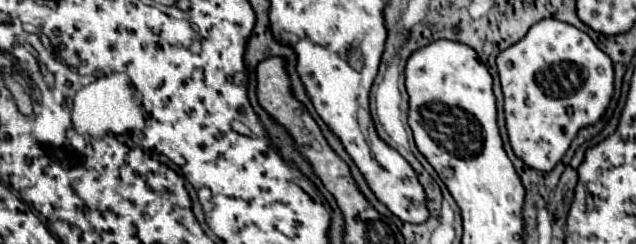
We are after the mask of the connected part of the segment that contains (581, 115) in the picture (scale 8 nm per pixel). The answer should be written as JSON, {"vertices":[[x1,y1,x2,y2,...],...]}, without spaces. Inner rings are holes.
{"vertices":[[541,20,525,38,497,56,497,70,505,96,505,126,511,148,525,166,553,170,565,156,577,132,595,124,613,96,613,64,595,42,575,26]]}

